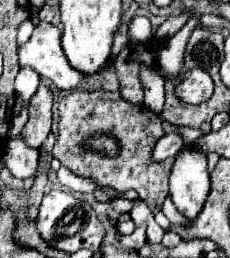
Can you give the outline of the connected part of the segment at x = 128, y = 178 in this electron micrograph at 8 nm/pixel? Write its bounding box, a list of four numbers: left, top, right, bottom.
[53,90,174,204]

